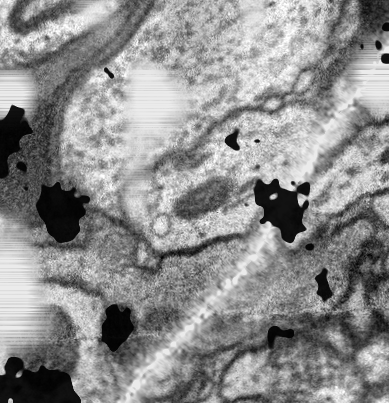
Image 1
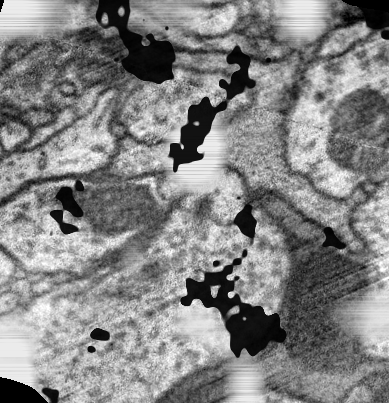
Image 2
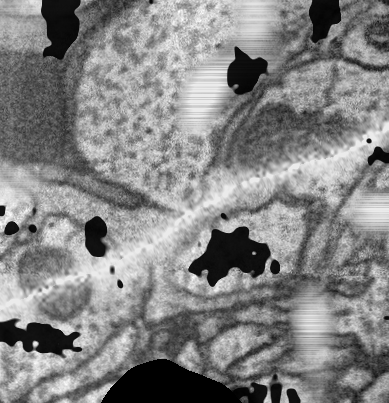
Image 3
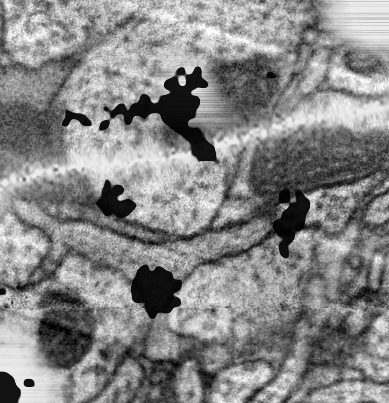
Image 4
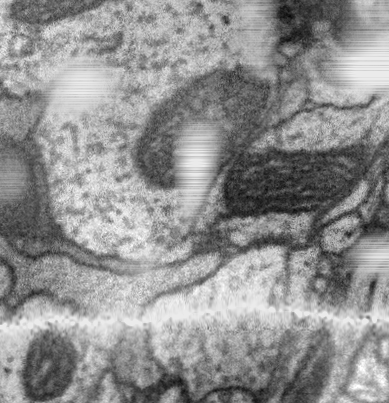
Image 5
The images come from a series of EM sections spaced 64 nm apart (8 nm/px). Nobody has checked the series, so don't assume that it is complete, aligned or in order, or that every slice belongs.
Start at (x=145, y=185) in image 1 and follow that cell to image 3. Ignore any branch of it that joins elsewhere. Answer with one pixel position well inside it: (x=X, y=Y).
(x=329, y=105)

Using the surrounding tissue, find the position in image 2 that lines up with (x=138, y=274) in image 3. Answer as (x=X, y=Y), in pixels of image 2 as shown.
(x=292, y=109)

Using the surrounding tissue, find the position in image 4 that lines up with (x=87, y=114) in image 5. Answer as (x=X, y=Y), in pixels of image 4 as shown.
(x=101, y=92)

